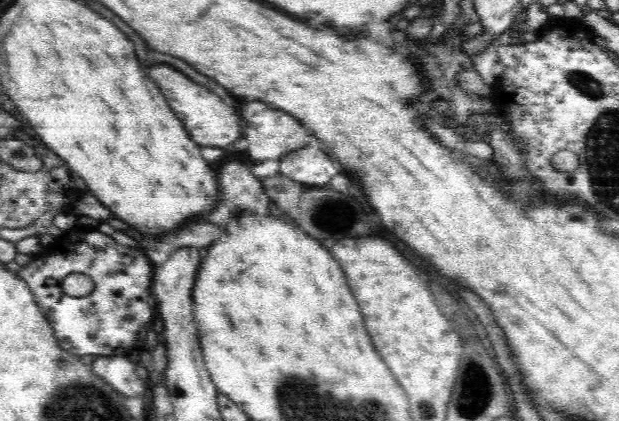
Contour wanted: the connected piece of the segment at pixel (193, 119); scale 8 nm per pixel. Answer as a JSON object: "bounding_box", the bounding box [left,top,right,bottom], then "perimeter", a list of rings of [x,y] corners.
{"bounding_box":[148,65,246,148],"perimeter":[[[168,65],[152,67],[148,71],[148,77],[160,87],[160,91],[166,97],[168,105],[178,115],[178,119],[182,119],[182,123],[186,123],[186,131],[190,131],[190,135],[194,135],[194,141],[198,145],[219,148],[228,147],[228,145],[236,143],[242,137],[246,122],[238,117],[236,109],[226,105],[218,95],[206,91],[202,85],[190,81],[186,75],[178,73],[176,69],[172,69]]]}

